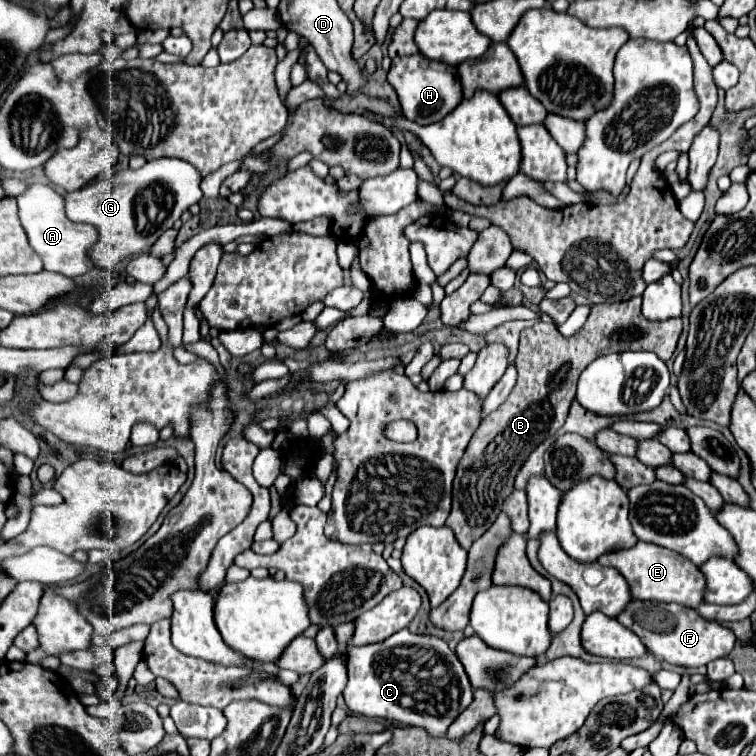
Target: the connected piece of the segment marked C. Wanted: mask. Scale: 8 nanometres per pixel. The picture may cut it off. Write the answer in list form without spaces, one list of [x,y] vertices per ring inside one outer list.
[[[408,628],[382,644],[348,646],[348,684],[344,700],[350,712],[368,718],[396,720],[424,728],[430,736],[444,736],[448,726],[474,700],[474,688],[458,656],[432,634],[414,634]]]

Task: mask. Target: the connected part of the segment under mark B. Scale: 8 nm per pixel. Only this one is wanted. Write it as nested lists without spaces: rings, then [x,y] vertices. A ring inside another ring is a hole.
[[[634,296],[624,302],[612,302],[612,304],[594,304],[590,310],[590,316],[586,324],[572,336],[562,336],[556,326],[548,322],[536,322],[532,328],[526,328],[520,336],[520,352],[516,356],[518,366],[518,382],[504,404],[500,404],[494,412],[490,412],[478,426],[478,430],[472,434],[470,444],[464,452],[464,458],[458,464],[458,472],[454,478],[454,490],[452,490],[452,512],[446,520],[446,526],[450,526],[456,534],[456,540],[462,548],[470,548],[476,538],[480,538],[496,520],[496,516],[502,510],[502,502],[512,494],[514,490],[514,478],[532,454],[532,450],[542,444],[546,438],[554,436],[566,416],[568,410],[576,398],[576,382],[582,370],[596,360],[598,356],[610,354],[610,352],[622,352],[622,350],[648,350],[654,352],[664,362],[672,356],[678,336],[682,332],[682,320],[680,318],[668,318],[668,320],[646,320],[640,310],[642,296]]]

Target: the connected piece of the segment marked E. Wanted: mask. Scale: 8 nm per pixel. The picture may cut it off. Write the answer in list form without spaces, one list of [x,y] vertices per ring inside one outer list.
[[[638,542],[638,546],[634,546],[632,550],[622,550],[602,556],[600,564],[616,568],[626,578],[632,596],[638,600],[676,602],[686,608],[698,608],[704,602],[704,592],[706,592],[704,574],[698,570],[698,566],[690,564],[690,560],[678,556],[668,548],[648,542]]]

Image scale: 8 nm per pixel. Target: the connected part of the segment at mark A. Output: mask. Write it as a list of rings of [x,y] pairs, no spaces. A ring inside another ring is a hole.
[[[32,184],[16,200],[18,200],[20,222],[28,234],[30,246],[42,258],[44,270],[74,278],[74,276],[86,274],[92,268],[90,252],[94,248],[94,242],[98,242],[100,238],[98,230],[92,224],[70,222],[68,216],[64,214],[64,198],[60,194],[56,194],[50,186]]]

